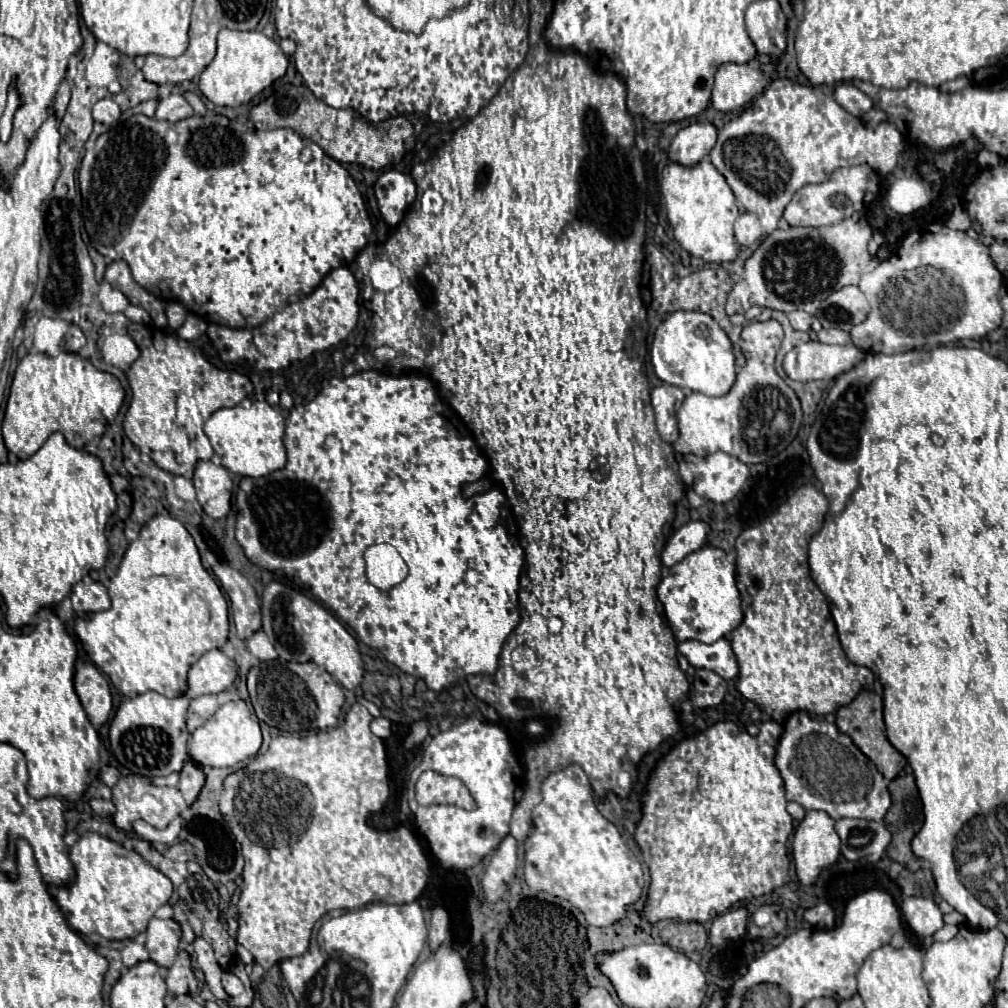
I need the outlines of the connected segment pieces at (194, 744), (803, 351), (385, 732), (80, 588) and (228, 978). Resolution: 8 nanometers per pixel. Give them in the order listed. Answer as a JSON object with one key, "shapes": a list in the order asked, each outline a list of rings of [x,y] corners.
{"shapes":[[[[242,699],[224,703],[206,725],[198,727],[188,741],[188,753],[192,761],[202,767],[232,767],[248,757],[254,757],[262,745],[262,733],[254,709],[248,707]]],[[[808,341],[796,345],[784,357],[784,371],[794,381],[832,381],[838,375],[850,371],[858,361],[866,357],[854,345],[826,345],[820,341]]],[[[376,717],[376,719],[372,719],[372,723],[370,723],[370,731],[372,731],[376,737],[386,739],[386,737],[390,737],[390,733],[392,733],[392,723],[390,723],[388,719],[384,719],[384,717]]],[[[78,583],[72,587],[72,605],[76,613],[106,611],[110,607],[110,597],[102,583]]],[[[224,973],[222,975],[222,985],[224,985],[224,989],[226,989],[226,993],[230,997],[236,997],[236,995],[244,993],[244,985],[242,985],[242,981],[234,973]]]]}

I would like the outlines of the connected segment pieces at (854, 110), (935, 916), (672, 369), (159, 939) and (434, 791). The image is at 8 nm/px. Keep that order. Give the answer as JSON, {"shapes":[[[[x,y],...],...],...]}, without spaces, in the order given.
{"shapes":[[[[840,83],[840,85],[836,85],[834,97],[836,97],[836,101],[848,113],[852,113],[856,117],[862,117],[864,113],[868,113],[874,107],[874,103],[870,101],[870,97],[866,93],[862,93],[860,89],[856,89],[852,83]]],[[[902,897],[900,899],[900,911],[906,919],[906,923],[924,937],[930,937],[934,931],[938,931],[944,921],[942,913],[936,907],[934,901],[924,897]]],[[[676,311],[672,313],[654,335],[651,362],[658,379],[668,385],[698,391],[704,395],[726,395],[736,381],[736,365],[732,343],[720,325],[706,313]]],[[[152,919],[146,929],[146,949],[160,967],[170,967],[180,949],[180,925],[174,919]]],[[[424,771],[416,783],[416,801],[420,805],[456,805],[476,809],[470,791],[456,777],[442,777],[434,771]]]]}

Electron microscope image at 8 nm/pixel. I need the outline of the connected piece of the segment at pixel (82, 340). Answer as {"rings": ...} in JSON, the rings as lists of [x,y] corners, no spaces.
{"rings":[[[70,325],[70,329],[68,329],[64,339],[66,339],[66,351],[68,353],[78,353],[86,345],[86,337],[76,325]]]}

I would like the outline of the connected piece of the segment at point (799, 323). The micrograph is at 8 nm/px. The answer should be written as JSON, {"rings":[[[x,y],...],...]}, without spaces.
{"rings":[[[794,311],[794,313],[788,315],[792,327],[798,329],[798,331],[810,331],[810,325],[816,318],[817,316],[808,315],[806,311]]]}

